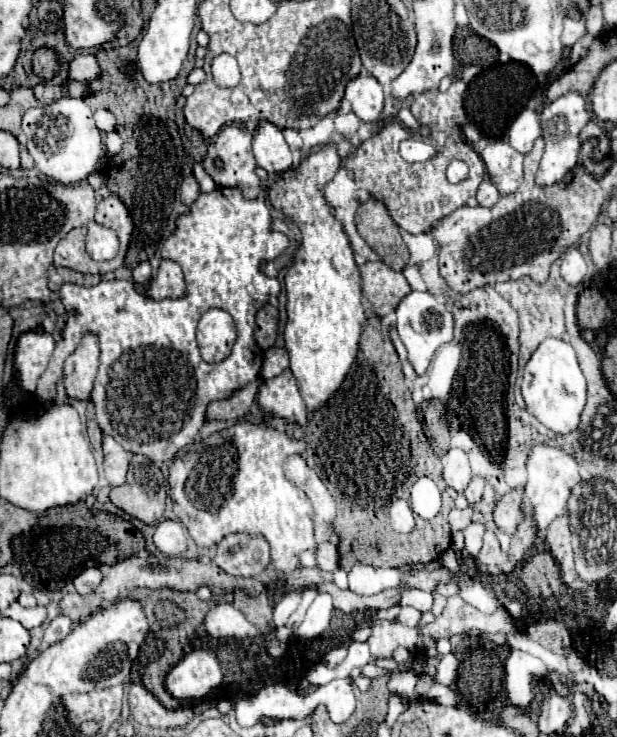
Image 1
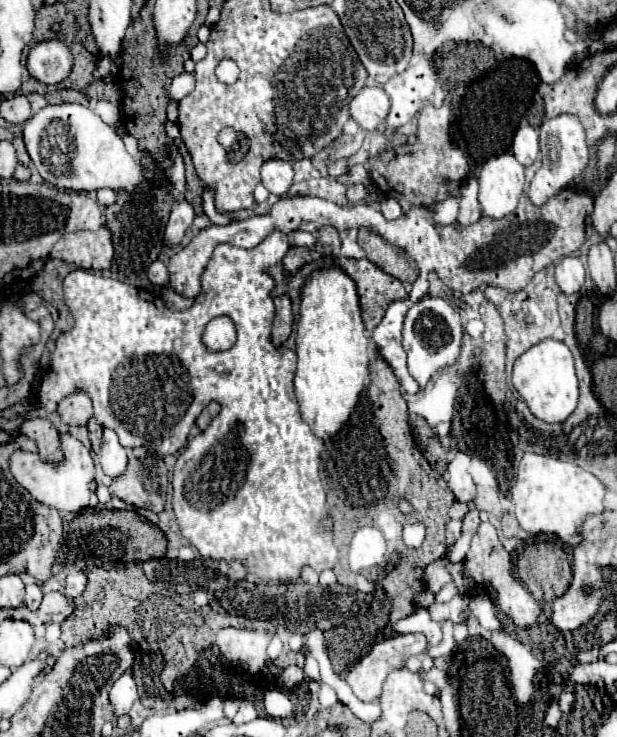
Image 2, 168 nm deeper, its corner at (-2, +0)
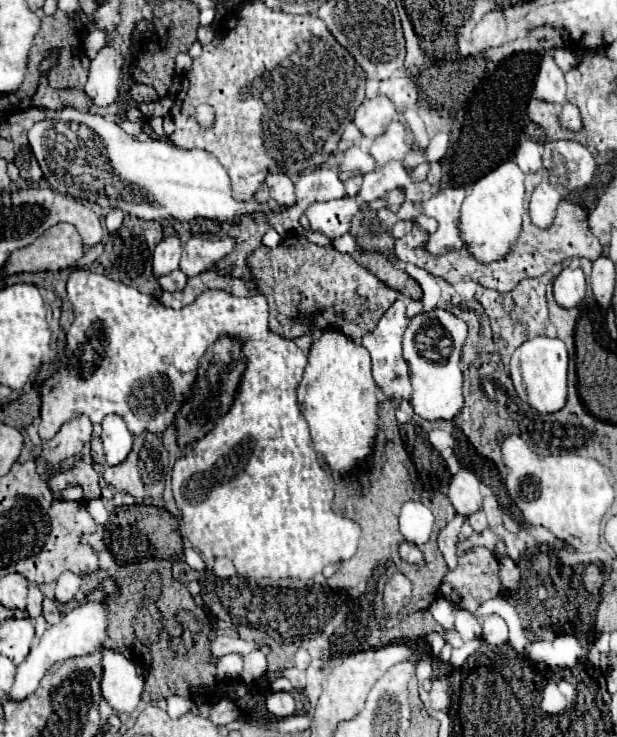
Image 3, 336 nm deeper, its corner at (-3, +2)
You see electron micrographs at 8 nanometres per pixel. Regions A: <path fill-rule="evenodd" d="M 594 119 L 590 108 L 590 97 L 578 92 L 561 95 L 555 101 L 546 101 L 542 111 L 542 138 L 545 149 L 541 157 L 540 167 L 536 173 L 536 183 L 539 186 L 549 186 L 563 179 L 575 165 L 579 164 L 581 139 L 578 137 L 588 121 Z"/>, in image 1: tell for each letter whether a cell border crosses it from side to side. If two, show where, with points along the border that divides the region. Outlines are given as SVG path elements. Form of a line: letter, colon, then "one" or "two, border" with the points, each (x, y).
A: one

